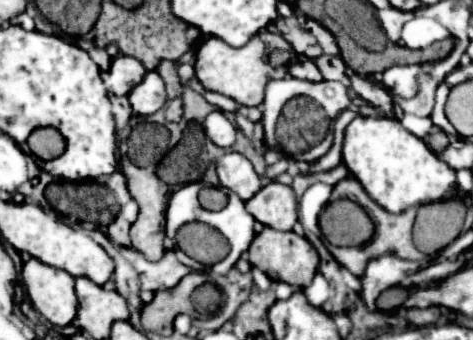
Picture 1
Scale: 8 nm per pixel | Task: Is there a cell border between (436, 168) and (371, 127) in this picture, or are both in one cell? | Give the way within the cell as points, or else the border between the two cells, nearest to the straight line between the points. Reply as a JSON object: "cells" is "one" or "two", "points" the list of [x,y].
{"cells":"one","points":[[393,164]]}

